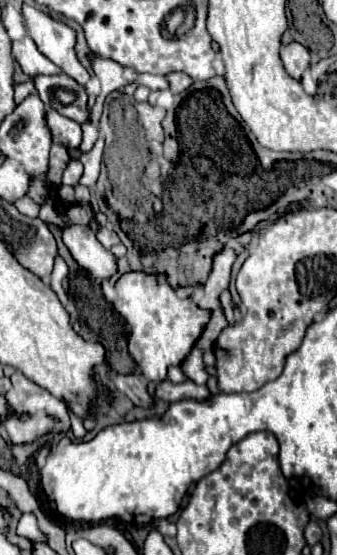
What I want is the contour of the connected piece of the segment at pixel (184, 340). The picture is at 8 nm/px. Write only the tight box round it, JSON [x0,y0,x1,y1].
[115,272,211,382]

